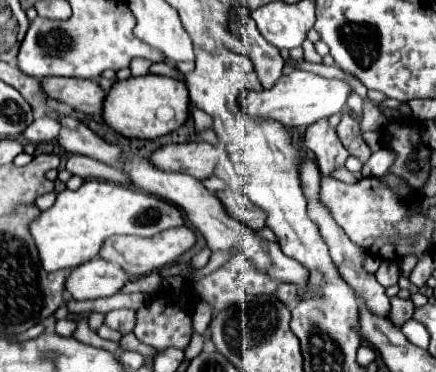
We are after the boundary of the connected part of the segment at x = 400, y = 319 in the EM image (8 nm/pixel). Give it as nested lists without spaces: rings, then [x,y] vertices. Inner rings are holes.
[[[392,297],[390,299],[390,321],[394,323],[394,325],[398,325],[398,327],[402,327],[404,323],[406,323],[406,307],[408,307],[408,319],[412,319],[412,315],[414,315],[414,303],[408,299],[408,301],[404,301],[404,299],[400,299],[400,297]]]

